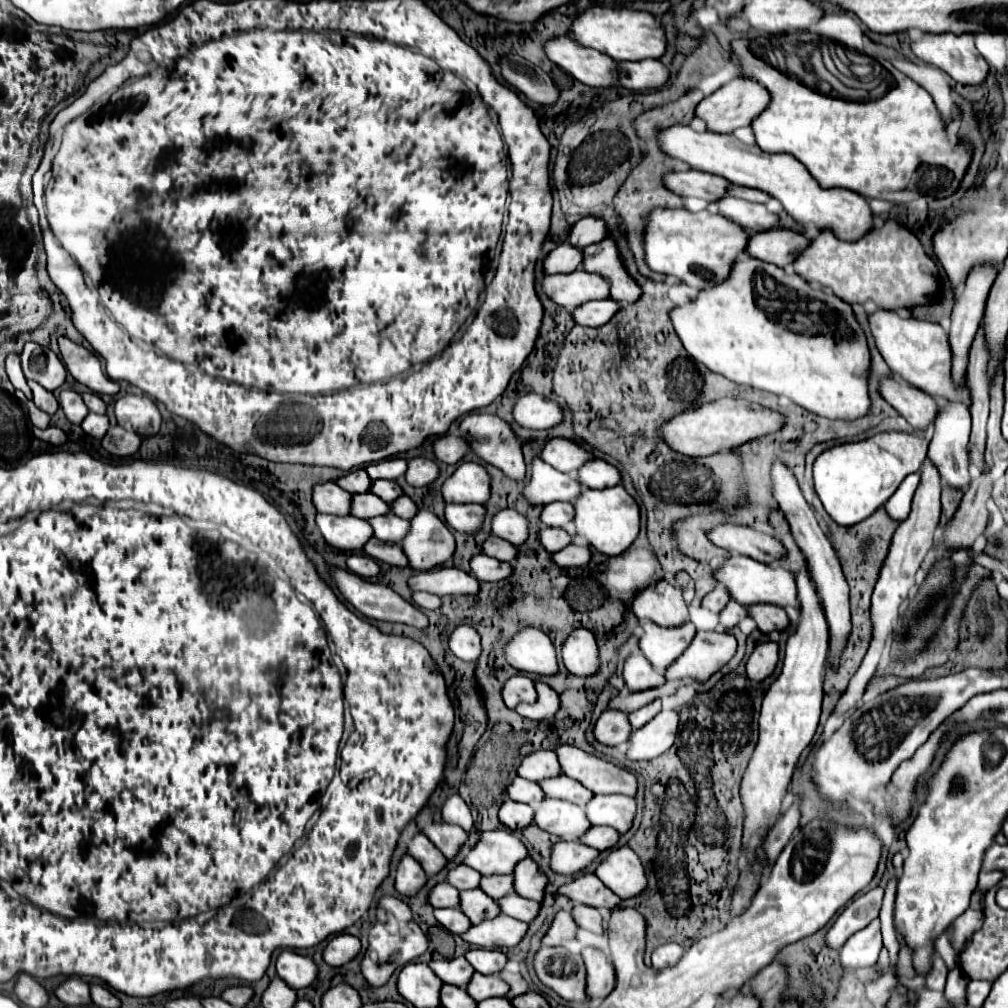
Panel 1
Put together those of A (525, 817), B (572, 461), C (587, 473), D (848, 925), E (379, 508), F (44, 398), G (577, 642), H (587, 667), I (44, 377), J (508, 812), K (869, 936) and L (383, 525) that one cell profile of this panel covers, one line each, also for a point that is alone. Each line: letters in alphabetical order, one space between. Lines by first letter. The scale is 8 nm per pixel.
A J
B
C
D
E
F
G H
I
K
L

